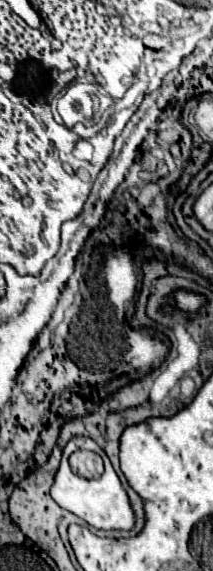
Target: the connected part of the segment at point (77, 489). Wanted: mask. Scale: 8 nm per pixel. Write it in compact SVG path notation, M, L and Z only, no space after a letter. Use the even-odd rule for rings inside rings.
M74 437L64 453L62 453L62 463L60 463L60 469L56 473L56 479L54 479L54 485L52 485L52 499L66 511L78 515L80 519L84 519L88 525L96 527L96 529L122 529L122 531L130 531L136 523L136 517L134 517L134 509L130 505L130 499L128 499L128 493L124 491L116 471L112 469L110 465L110 459L104 455L102 449L98 449L98 453L102 453L102 459L104 459L104 465L106 465L106 471L100 479L96 481L86 481L78 475L74 475L70 471L70 465L68 465L68 457L76 451L76 449L90 449L94 451L94 447L98 447L90 437Z

